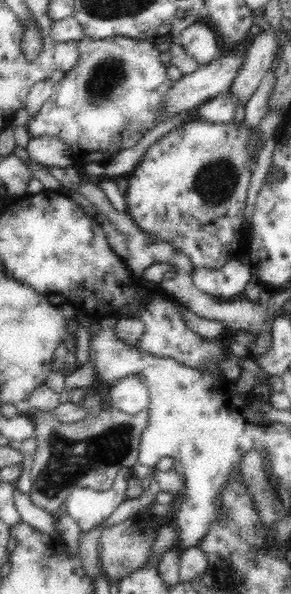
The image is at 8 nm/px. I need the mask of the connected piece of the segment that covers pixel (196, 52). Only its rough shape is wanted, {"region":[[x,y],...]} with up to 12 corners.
{"region":[[204,20],[184,27],[180,44],[199,65],[224,52]]}

